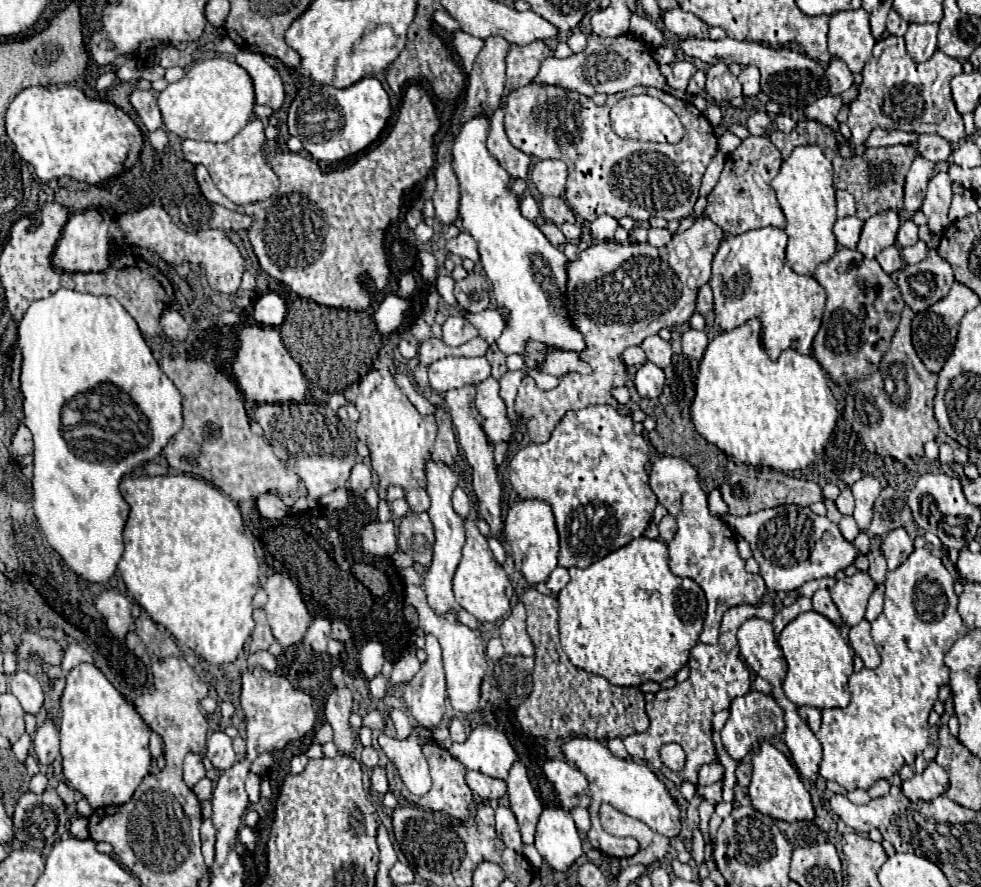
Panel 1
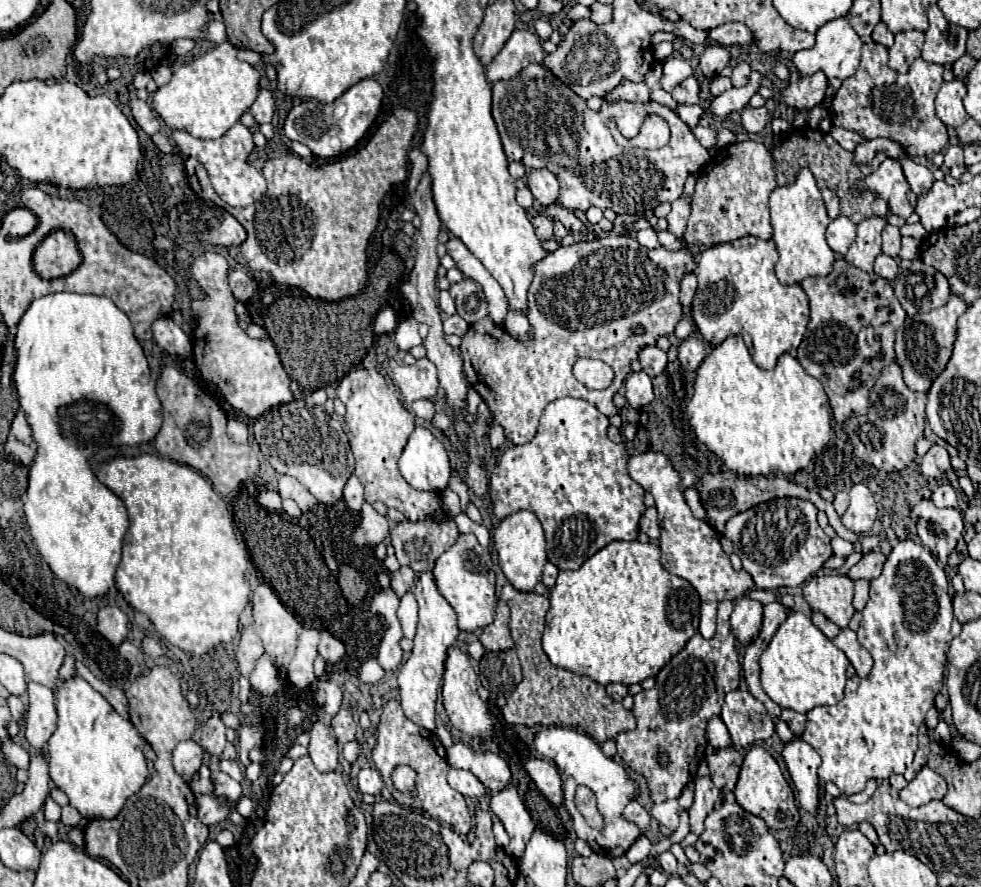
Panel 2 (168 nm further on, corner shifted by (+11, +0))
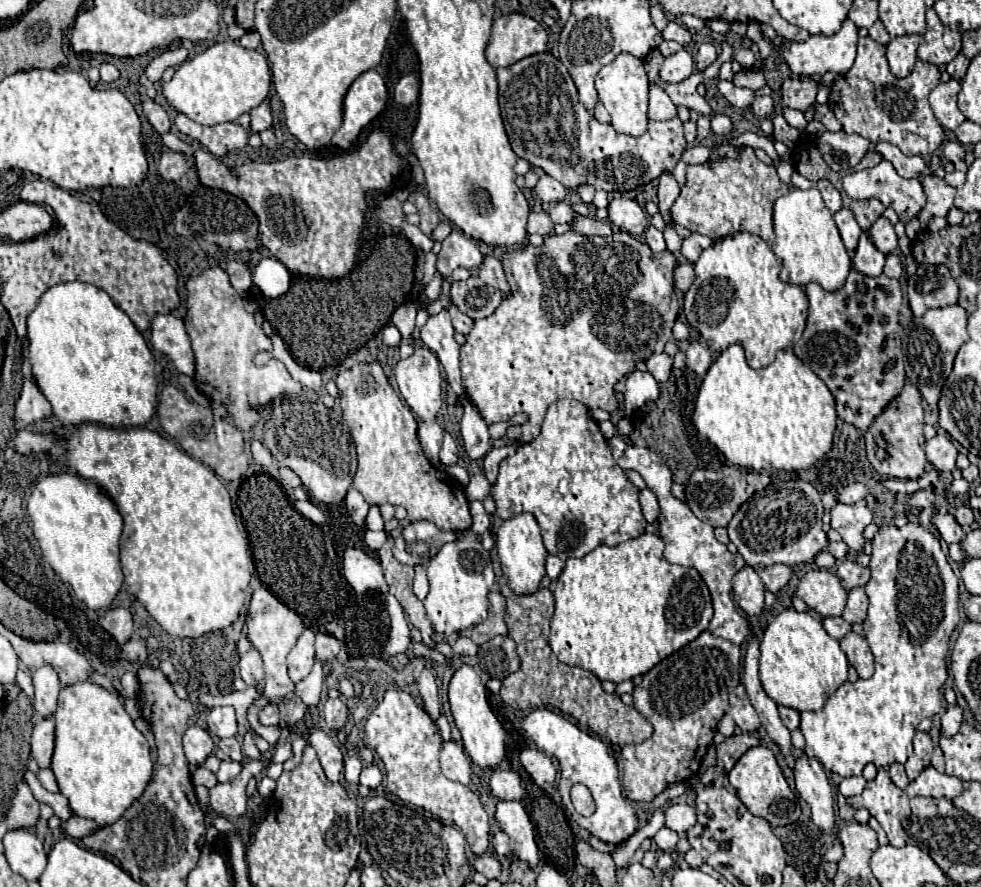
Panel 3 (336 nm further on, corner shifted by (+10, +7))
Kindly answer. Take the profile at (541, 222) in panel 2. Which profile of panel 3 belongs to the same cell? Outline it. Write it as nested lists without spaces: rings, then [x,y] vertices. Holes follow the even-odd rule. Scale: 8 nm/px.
[[[532,211],[528,217],[528,233],[538,233],[538,235],[550,235],[554,229],[554,223],[548,213],[544,211]]]

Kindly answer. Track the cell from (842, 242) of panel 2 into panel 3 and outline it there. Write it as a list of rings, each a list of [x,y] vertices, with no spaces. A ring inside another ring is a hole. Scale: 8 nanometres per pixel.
[[[846,207],[840,209],[838,213],[834,213],[834,221],[836,221],[838,231],[840,231],[840,235],[842,235],[844,247],[846,247],[848,253],[852,255],[854,249],[856,249],[856,245],[858,245],[858,237],[860,237],[860,233],[862,233],[860,225],[856,223],[854,215],[850,213],[850,209],[846,209]]]

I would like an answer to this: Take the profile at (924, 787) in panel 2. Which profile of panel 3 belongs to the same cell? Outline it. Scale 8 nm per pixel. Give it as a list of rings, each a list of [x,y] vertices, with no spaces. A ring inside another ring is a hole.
[[[932,765],[926,767],[906,787],[906,795],[908,797],[924,795],[924,797],[946,797],[946,799],[954,799],[958,793],[962,793],[962,779],[950,777],[946,773],[940,773]]]

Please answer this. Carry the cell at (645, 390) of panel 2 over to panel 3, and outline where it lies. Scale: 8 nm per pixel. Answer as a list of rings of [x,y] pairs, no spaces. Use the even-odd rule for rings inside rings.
[[[632,371],[626,379],[626,393],[624,393],[626,415],[630,417],[632,411],[640,409],[646,401],[656,401],[658,393],[660,393],[658,381],[648,371]]]

